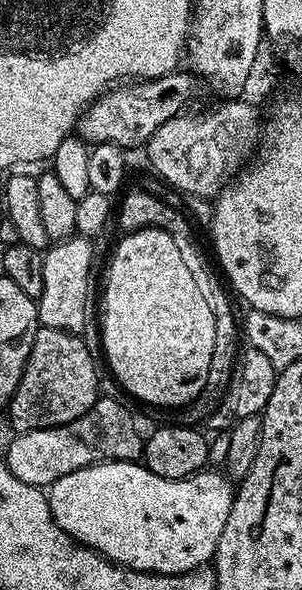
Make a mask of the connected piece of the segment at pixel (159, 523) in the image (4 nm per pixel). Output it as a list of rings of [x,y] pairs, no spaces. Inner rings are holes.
[[[140,461],[136,462],[100,462],[87,468],[79,468],[79,472],[70,472],[69,475],[55,480],[53,486],[48,487],[49,507],[51,516],[55,516],[55,524],[67,532],[75,541],[80,542],[82,546],[93,550],[96,554],[102,554],[110,562],[116,562],[119,566],[126,566],[132,570],[142,570],[148,574],[186,574],[192,570],[202,569],[206,564],[212,563],[213,553],[219,544],[219,536],[223,532],[223,524],[227,524],[227,516],[231,512],[231,504],[235,493],[235,486],[224,473],[218,472],[213,468],[206,468],[197,471],[190,478],[164,478],[155,476]]]

